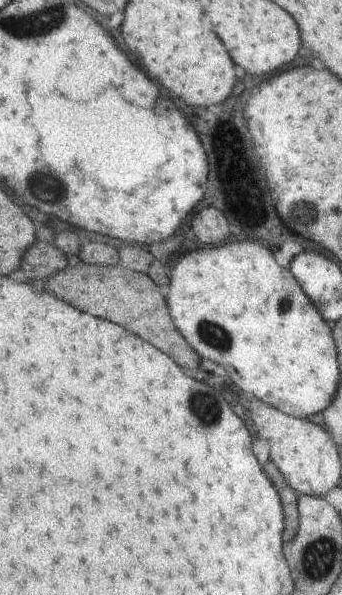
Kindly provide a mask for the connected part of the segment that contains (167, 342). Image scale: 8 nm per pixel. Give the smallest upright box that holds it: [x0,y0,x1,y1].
[45,261,201,369]

